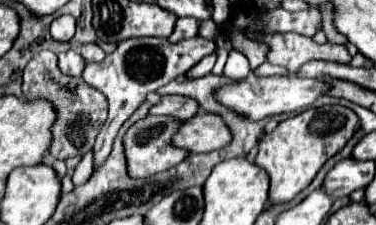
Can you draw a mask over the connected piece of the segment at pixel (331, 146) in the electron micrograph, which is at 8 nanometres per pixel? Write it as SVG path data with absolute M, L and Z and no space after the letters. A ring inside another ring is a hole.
M321 106L303 110L301 114L279 122L273 132L265 134L259 142L259 154L255 158L255 164L269 174L269 204L287 204L301 190L305 190L315 174L321 170L321 166L351 140L357 122L359 118L351 108Z

